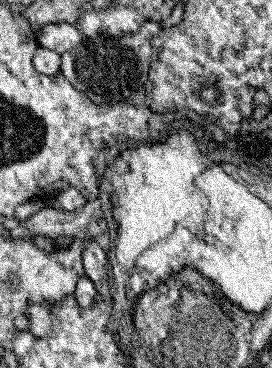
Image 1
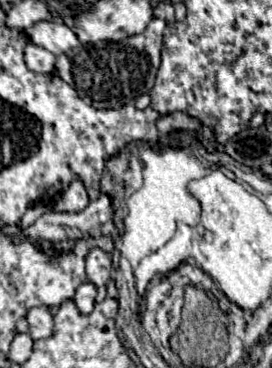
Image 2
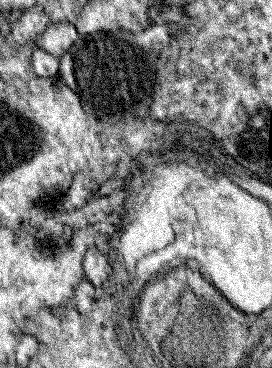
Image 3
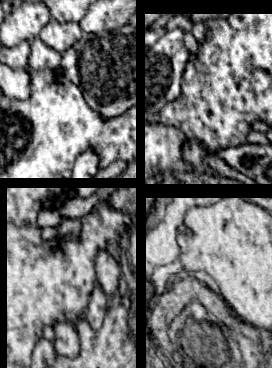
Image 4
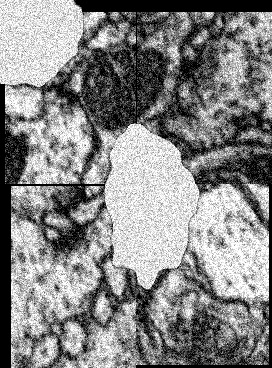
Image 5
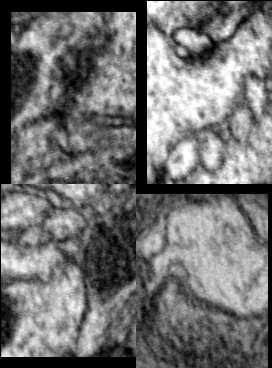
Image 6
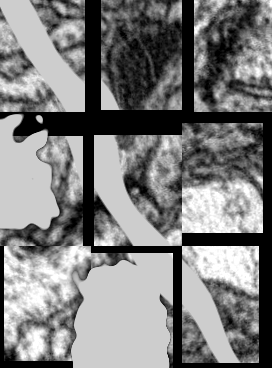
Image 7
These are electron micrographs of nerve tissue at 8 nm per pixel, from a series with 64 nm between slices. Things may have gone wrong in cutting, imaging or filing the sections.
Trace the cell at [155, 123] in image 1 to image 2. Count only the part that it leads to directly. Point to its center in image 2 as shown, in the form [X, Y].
[176, 121]

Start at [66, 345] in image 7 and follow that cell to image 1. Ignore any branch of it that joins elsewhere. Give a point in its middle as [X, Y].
[39, 322]

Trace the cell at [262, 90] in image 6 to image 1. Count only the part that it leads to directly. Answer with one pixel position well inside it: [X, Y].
[94, 260]

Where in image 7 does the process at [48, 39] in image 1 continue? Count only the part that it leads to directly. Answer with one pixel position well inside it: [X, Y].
[69, 33]

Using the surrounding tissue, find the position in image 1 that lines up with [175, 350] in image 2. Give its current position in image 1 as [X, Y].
[170, 354]

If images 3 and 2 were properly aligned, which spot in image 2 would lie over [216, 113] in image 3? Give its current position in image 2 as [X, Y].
[214, 112]

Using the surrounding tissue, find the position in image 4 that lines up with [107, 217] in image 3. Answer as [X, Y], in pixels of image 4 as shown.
[116, 212]

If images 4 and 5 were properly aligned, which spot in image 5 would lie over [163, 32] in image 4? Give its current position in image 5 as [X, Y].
[149, 31]

